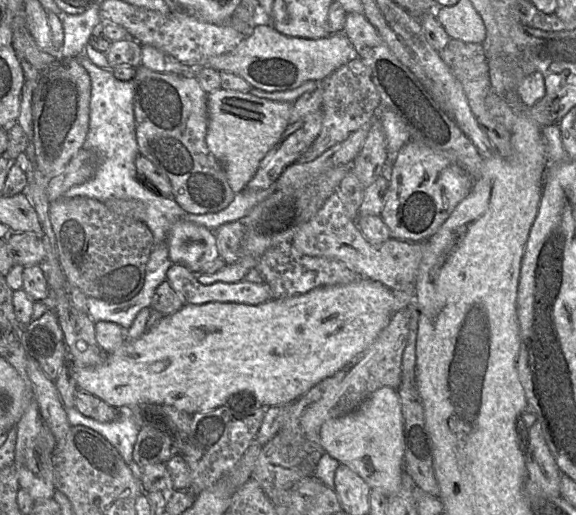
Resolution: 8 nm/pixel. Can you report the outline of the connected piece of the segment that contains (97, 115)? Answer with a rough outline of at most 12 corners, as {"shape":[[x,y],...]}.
{"shape":[[84,53],[90,179],[62,198],[140,200],[154,245],[186,212],[137,173],[135,83]]}

